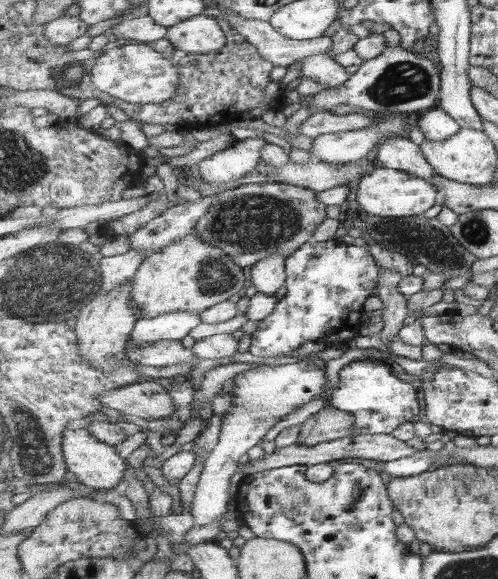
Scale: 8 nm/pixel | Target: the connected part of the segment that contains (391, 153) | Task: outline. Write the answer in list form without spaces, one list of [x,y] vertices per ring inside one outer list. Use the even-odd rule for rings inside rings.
[[[407,135],[382,142],[377,147],[377,162],[383,168],[415,174],[434,182],[435,168],[426,160],[420,145],[412,142]]]

